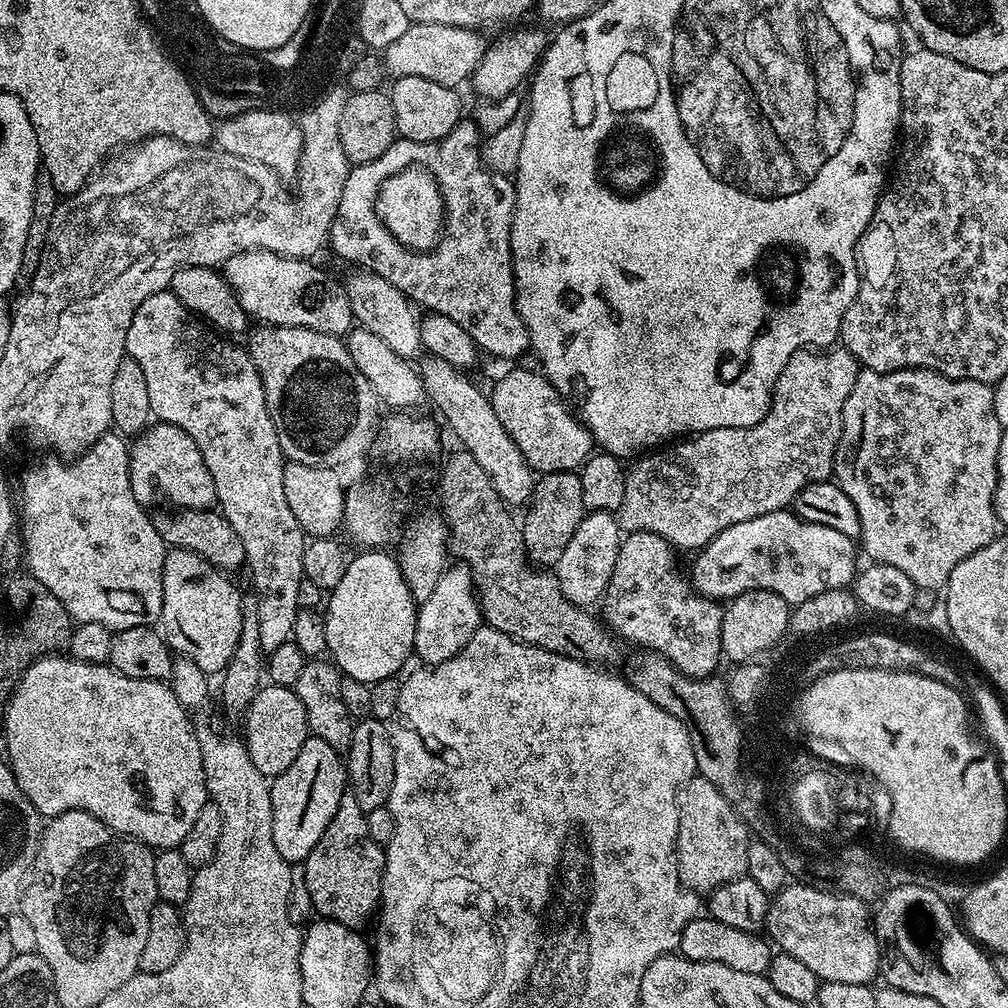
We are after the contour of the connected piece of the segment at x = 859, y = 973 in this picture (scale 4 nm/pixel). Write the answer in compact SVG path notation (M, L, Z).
M792 882L783 888L781 892L775 893L775 895L771 897L768 906L768 923L766 925L766 932L770 937L771 943L775 945L779 951L790 954L794 958L798 958L798 962L803 962L809 970L814 970L814 974L821 980L821 982L850 982L851 984L871 985L873 983L872 979L877 979L877 977L881 975L881 965L880 946L876 939L876 931L873 928L873 917L870 915L870 910L868 914L868 908L869 905L865 903L865 901L854 898L853 896L840 896L836 892L827 892L821 888L816 888L813 884Z

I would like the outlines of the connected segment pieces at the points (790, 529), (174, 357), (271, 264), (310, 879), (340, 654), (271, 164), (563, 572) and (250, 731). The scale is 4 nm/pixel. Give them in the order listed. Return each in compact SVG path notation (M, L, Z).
M792 510L771 512L746 522L738 522L718 533L707 546L695 553L696 561L692 564L690 579L692 587L711 600L724 602L744 591L766 590L781 595L787 604L795 606L806 602L806 598L814 598L814 594L835 588L848 588L858 571L856 552L858 556L853 537L838 534L838 530L830 530L830 526L818 526L802 519Z
M165 290L158 294L150 294L150 298L146 298L146 302L142 302L142 306L138 306L138 310L134 310L134 322L130 322L130 330L126 330L124 351L131 360L138 362L138 366L142 366L142 374L146 377L146 390L150 393L150 406L152 407L153 417L157 421L173 424L182 430L186 430L186 434L190 434L190 438L194 438L194 446L198 446L198 450L202 450L202 458L206 462L206 470L210 470L210 478L214 478L216 504L219 511L230 522L230 526L234 526L234 534L238 534L238 538L242 538L246 572L252 575L252 584L256 587L256 621L254 621L256 637L260 640L260 649L267 654L278 650L278 646L289 643L292 639L294 618L301 610L298 606L298 582L304 579L302 554L304 553L306 537L304 531L298 526L298 518L294 518L294 513L290 511L290 505L286 502L286 490L282 486L282 474L284 473L286 457L280 449L278 434L274 430L274 422L270 418L270 410L266 406L266 394L262 390L262 378L250 358L247 347L240 345L239 348L238 345L231 344L228 340L231 339L217 334L205 321L199 319L196 313L191 312L176 297L175 292Z
M266 250L234 254L222 266L222 275L242 310L253 321L282 328L305 328L347 337L354 327L350 298L343 283L323 272L311 259L295 260Z
M350 790L342 794L342 802L338 802L338 810L334 810L334 818L330 818L330 826L326 826L326 834L318 838L318 846L310 850L310 854L304 859L302 869L305 876L305 884L310 892L310 902L313 913L317 917L333 920L347 928L363 929L363 924L368 919L377 915L380 907L380 887L384 877L384 853L385 849L370 838L366 830L366 813L358 806L354 794Z
M364 550L359 554L361 556L353 555L349 559L342 582L331 589L329 596L332 597L329 600L327 597L324 621L328 652L336 667L344 676L370 686L374 682L382 682L382 678L396 676L399 668L407 662L408 655L413 655L418 605L410 594L410 586L406 586L406 578L395 555L387 556L389 553L384 550Z
M262 108L242 112L225 119L215 129L214 140L221 152L229 152L238 158L264 164L281 178L295 177L300 171L300 156L304 152L304 135L299 123L287 111Z
M585 511L582 522L578 522L578 530L574 530L574 535L566 545L566 551L554 566L556 581L567 600L574 602L579 608L591 609L592 603L595 600L597 603L603 597L610 575L606 562L616 560L621 539L620 522L613 513Z
M271 682L265 683L254 694L243 714L242 723L242 739L250 754L250 762L254 762L254 766L258 766L258 770L262 770L262 774L269 778L280 776L282 770L286 770L286 766L298 758L298 750L302 750L310 735L306 706L302 706L296 691Z

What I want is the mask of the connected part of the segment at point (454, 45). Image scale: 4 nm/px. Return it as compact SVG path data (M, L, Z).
M415 22L409 23L408 29L402 34L398 34L398 38L387 41L386 47L388 48L384 52L384 64L382 60L382 68L385 73L389 72L389 77L392 78L426 78L429 82L438 82L438 86L446 86L447 88L459 89L461 87L460 83L467 81L471 77L472 73L476 71L476 67L482 62L484 57L484 49L486 47L485 41L480 41L475 31L470 28L459 28L458 26L442 26L441 24L418 24Z

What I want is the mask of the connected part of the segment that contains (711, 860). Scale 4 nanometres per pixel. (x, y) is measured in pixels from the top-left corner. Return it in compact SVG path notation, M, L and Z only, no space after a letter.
M691 776L678 790L678 838L676 861L678 874L686 888L697 894L710 894L718 886L739 880L747 873L746 854L750 843L747 824L730 806L730 802L706 778Z

